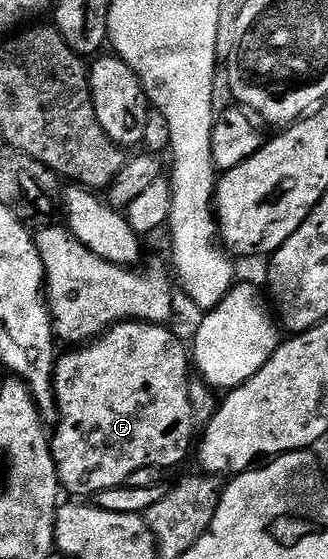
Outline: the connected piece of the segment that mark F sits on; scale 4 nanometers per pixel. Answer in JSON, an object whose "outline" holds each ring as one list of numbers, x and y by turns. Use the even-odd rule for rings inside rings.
{"outline":[[116,322,105,334,99,334,97,338,70,348,66,355,59,357,54,364,54,404,56,407,56,423,58,427,52,430,50,438,50,451,56,464,58,473,58,485,63,491,66,490,70,496,93,496,102,490,125,486,130,481,132,472,140,472,140,468,157,466,178,466,186,458,186,453,191,453,192,443,196,438,194,426,194,405,190,403,190,383,192,381,192,362,188,357,188,350,182,347,182,342,170,331,171,327,166,324,155,324,153,322]]}

